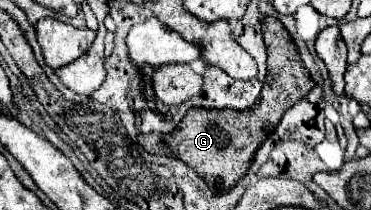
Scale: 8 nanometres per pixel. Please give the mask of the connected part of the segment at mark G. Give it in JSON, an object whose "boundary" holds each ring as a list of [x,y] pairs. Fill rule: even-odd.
{"boundary":[[[274,17],[262,19],[262,37],[268,51],[268,75],[262,87],[262,97],[256,101],[254,109],[244,109],[242,113],[234,109],[202,109],[192,107],[178,129],[170,135],[148,133],[138,135],[138,143],[152,155],[172,155],[182,159],[192,167],[206,185],[216,193],[226,193],[232,189],[250,169],[254,153],[266,141],[266,137],[276,129],[286,109],[300,101],[312,87],[314,81],[300,61],[296,45],[288,37],[288,31]]]}

